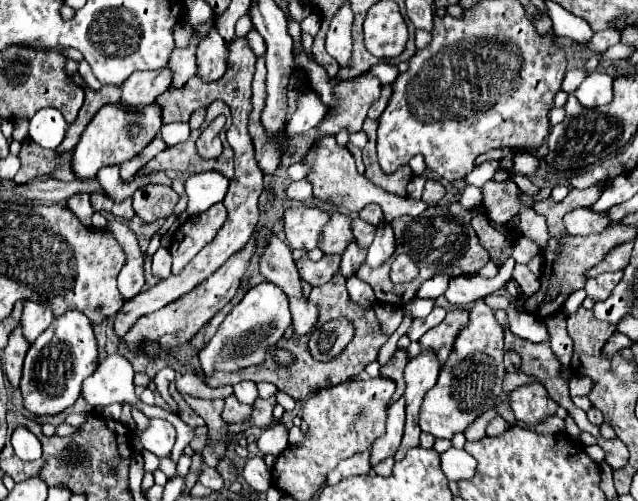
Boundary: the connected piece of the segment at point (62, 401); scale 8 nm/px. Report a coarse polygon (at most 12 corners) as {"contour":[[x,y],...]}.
{"contour":[[86,314],[58,316],[24,360],[32,414],[58,414],[98,366]]}

